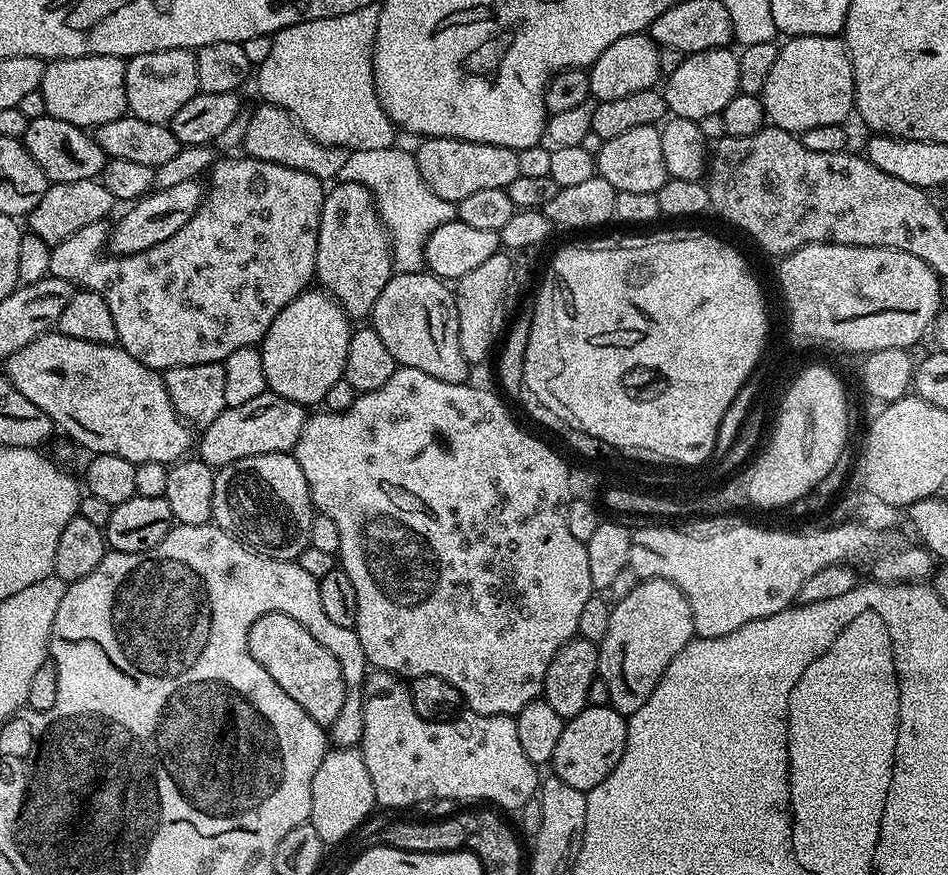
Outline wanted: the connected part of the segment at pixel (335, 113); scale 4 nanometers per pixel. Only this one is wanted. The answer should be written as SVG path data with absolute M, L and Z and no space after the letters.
M372 3L370 6L362 6L362 10L350 10L350 14L338 14L334 18L318 18L310 22L298 22L294 26L286 26L282 31L272 36L272 45L270 46L270 55L266 57L266 62L262 62L255 69L254 84L260 87L260 92L265 101L273 104L274 107L280 107L289 113L295 120L297 127L301 129L311 140L323 144L326 147L343 148L348 152L357 152L358 150L382 150L383 148L393 147L397 143L397 129L392 120L382 110L378 102L378 94L374 86L374 74L372 73L372 43L374 34L378 26L378 14L380 13L379 3Z

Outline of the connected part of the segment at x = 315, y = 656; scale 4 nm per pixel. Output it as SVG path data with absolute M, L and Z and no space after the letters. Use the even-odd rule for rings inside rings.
M262 614L262 618L258 618L250 626L248 649L252 657L270 674L270 678L274 678L274 682L278 682L278 686L282 686L282 690L286 690L286 694L290 694L290 698L294 698L294 702L298 702L298 706L302 706L302 710L306 710L306 714L314 718L314 722L325 726L336 723L346 695L344 675L334 654L330 654L330 650L326 650L326 646L311 636L306 628L286 614Z

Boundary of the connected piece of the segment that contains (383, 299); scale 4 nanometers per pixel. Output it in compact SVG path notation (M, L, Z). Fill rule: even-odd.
M424 270L393 275L392 279L386 282L382 294L378 294L378 302L374 302L370 313L370 327L376 331L378 338L382 338L382 343L386 345L386 350L390 350L397 365L422 370L425 374L434 374L434 378L442 378L442 382L463 384L469 379L470 365L458 342L456 298L453 289L439 276Z

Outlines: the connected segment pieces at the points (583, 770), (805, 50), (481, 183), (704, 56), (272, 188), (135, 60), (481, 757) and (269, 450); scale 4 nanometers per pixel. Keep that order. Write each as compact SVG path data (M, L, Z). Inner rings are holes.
M589 706L583 708L573 720L567 721L562 730L562 738L558 738L558 746L552 755L551 771L566 786L574 786L574 790L587 794L598 782L602 782L618 766L622 758L622 750L626 746L626 734L628 733L628 721L618 710L611 706Z
M794 36L783 41L774 66L766 74L762 99L765 117L793 134L814 126L844 124L854 108L852 63L843 39L836 36Z
M429 136L421 139L414 155L418 162L418 174L422 174L422 182L444 198L453 202L467 198L478 190L490 188L507 188L514 178L518 178L518 151L506 146L479 144L458 138L438 138Z
M731 47L711 48L701 52L687 53L678 70L667 73L662 84L664 101L673 117L700 121L710 114L720 114L739 92L737 53ZM668 80L668 81L666 81Z
M240 154L237 160L224 160L211 173L212 188L207 189L206 199L182 226L166 242L154 246L145 252L139 252L137 256L117 256L100 260L96 264L96 251L102 248L102 240L92 236L98 231L97 225L91 224L66 238L62 242L51 245L50 270L48 275L57 276L69 282L85 280L87 287L94 292L104 293L106 302L110 306L110 314L114 314L114 326L116 327L116 338L119 347L126 349L138 362L145 364L147 368L157 370L167 370L178 366L198 366L199 364L218 364L234 350L243 348L255 348L263 340L266 330L270 330L270 322L278 318L278 314L289 304L295 296L300 295L313 283L316 275L316 251L318 250L318 226L320 225L320 215L326 195L326 188L319 177L312 173L307 173L304 169L292 169L290 166L278 165L270 161L256 160L247 154Z
M175 48L174 50L158 50L150 54L138 54L126 63L126 102L131 115L142 118L142 122L168 124L190 98L194 98L200 91L198 86L198 66L196 53L190 48Z
M369 671L364 682L362 738L358 750L364 755L370 782L374 782L377 805L384 808L408 808L423 800L489 800L497 809L523 810L526 802L537 795L542 784L537 765L530 762L518 742L516 722L510 716L487 716L464 710L453 720L427 720L415 700L409 685L392 672Z
M270 391L258 394L258 398L242 406L225 406L222 414L218 414L218 418L214 418L214 422L210 422L199 433L199 459L207 462L214 470L219 470L227 464L258 454L291 453L302 434L305 419L305 405L290 402Z

